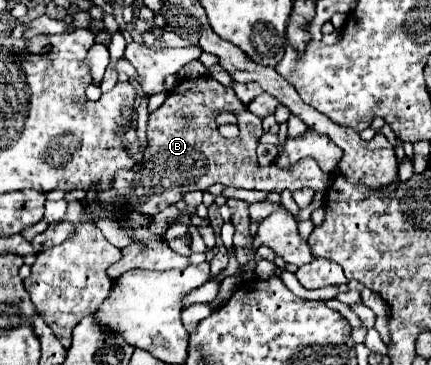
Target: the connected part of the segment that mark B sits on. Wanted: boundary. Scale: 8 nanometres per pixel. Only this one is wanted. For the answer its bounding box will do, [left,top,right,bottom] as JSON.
[85,76,331,218]

